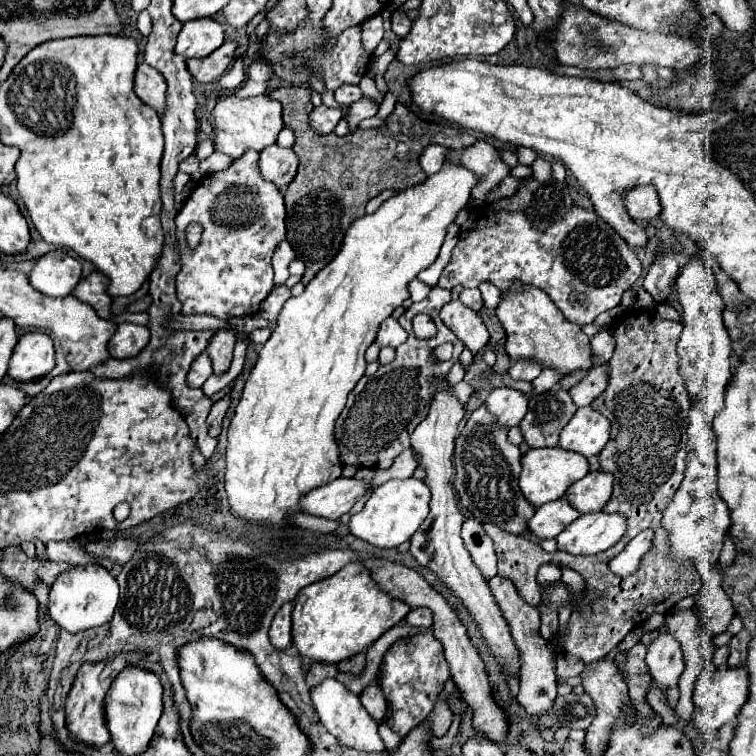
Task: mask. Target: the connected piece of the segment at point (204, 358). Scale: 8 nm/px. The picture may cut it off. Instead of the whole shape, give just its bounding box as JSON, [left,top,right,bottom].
[187,353,213,387]

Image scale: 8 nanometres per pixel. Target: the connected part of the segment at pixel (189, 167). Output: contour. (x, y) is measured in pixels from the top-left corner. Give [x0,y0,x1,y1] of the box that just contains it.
[179,155,203,181]

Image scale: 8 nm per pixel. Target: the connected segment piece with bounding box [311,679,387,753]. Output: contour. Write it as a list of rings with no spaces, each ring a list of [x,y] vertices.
[[[325,679],[321,685],[317,685],[311,691],[311,699],[313,699],[315,711],[321,717],[323,727],[331,735],[335,735],[335,739],[341,745],[351,747],[351,749],[357,749],[357,751],[369,751],[369,753],[385,753],[387,751],[385,749],[385,743],[381,741],[381,737],[377,733],[379,723],[365,711],[365,707],[361,705],[359,697],[353,695],[351,691],[347,691],[343,687],[343,683],[339,683],[337,679]]]

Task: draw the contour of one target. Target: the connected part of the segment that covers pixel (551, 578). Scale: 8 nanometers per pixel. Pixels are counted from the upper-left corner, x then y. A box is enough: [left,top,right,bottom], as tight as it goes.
[537,564,561,584]

